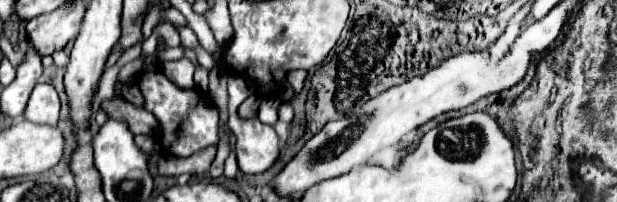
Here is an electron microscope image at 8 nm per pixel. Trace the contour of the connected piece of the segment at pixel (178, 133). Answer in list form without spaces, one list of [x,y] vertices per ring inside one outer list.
[[[156,49],[152,55],[142,57],[144,67],[138,79],[138,89],[144,97],[144,109],[150,111],[160,127],[158,127],[158,141],[162,149],[176,157],[190,157],[192,153],[216,145],[218,143],[218,109],[206,101],[206,97],[200,91],[194,89],[180,89],[174,85],[162,71],[160,65],[160,49]]]

